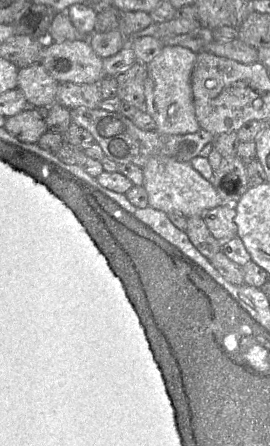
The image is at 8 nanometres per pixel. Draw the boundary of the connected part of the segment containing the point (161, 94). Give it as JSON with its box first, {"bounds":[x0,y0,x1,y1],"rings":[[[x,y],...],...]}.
{"bounds":[144,46,200,135],"rings":[[[164,46],[162,51],[147,64],[144,110],[154,119],[156,131],[178,135],[194,133],[200,129],[195,114],[191,76],[197,53],[182,46]]]}

